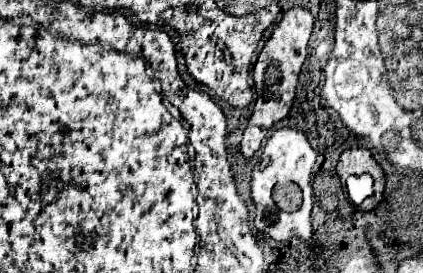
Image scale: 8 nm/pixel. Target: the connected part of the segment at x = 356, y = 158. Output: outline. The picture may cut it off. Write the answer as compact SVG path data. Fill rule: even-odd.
M367 148L345 150L337 162L337 174L339 174L341 182L345 182L347 176L351 176L351 174L369 174L373 178L373 196L365 198L359 208L373 210L379 204L383 188L385 188L385 174L383 174L383 168L373 160L373 156Z

